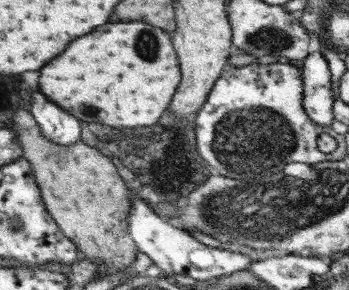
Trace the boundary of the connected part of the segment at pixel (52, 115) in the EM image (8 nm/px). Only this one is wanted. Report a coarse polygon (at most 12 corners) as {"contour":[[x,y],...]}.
{"contour":[[34,88],[32,116],[44,138],[64,146],[79,139],[74,116]]}

